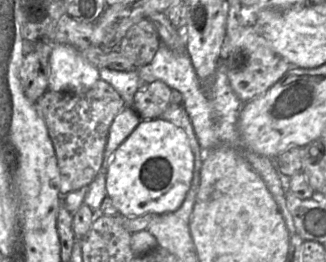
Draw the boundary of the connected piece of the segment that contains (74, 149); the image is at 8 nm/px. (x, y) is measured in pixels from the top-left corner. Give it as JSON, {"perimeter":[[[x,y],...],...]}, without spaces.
{"perimeter":[[[99,79],[85,94],[47,90],[36,105],[55,149],[61,197],[88,187],[103,163],[109,129],[114,118],[125,107],[123,99],[110,84]]]}

